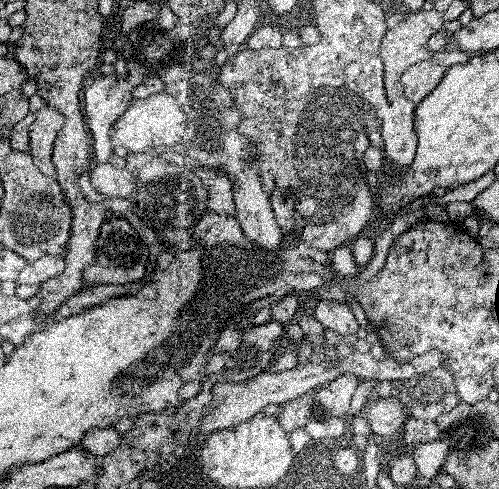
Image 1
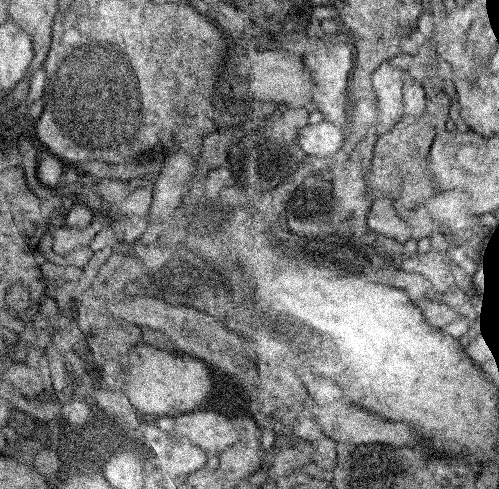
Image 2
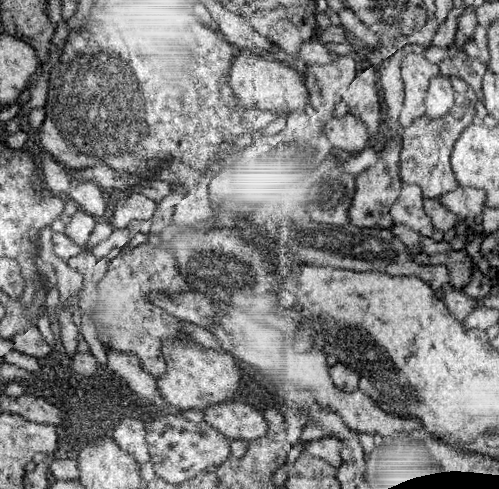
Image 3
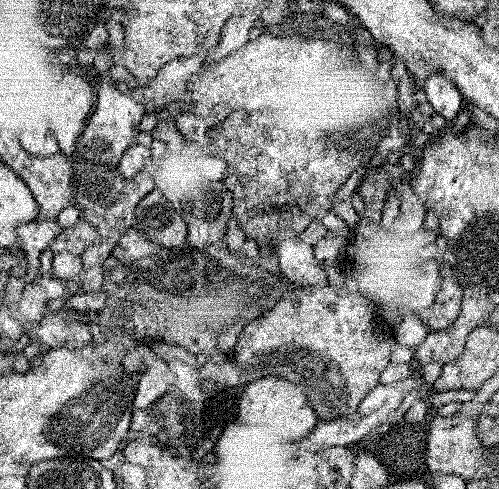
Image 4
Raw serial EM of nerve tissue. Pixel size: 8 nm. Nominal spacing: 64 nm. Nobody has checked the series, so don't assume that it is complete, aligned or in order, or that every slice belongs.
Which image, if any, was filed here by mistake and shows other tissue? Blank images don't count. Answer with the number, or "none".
none

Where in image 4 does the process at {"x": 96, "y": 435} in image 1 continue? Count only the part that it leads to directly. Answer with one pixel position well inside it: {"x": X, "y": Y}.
{"x": 158, "y": 379}

